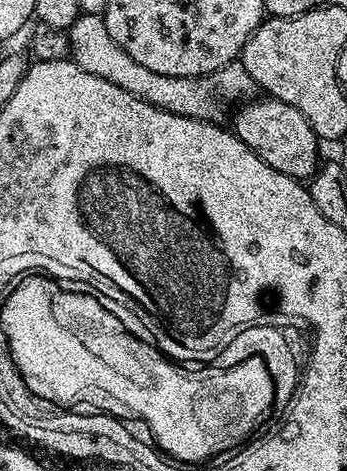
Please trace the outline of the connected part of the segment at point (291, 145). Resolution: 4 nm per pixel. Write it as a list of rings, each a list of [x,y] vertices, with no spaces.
[[[254,97],[240,107],[242,110],[234,116],[231,123],[233,133],[239,140],[243,140],[243,144],[247,144],[247,148],[251,148],[251,152],[255,152],[255,156],[259,156],[259,160],[271,164],[275,172],[283,172],[283,176],[291,176],[298,180],[312,178],[319,169],[319,139],[311,124],[307,124],[307,116],[303,116],[299,108],[291,108],[291,104],[283,104],[283,100],[260,97]]]

